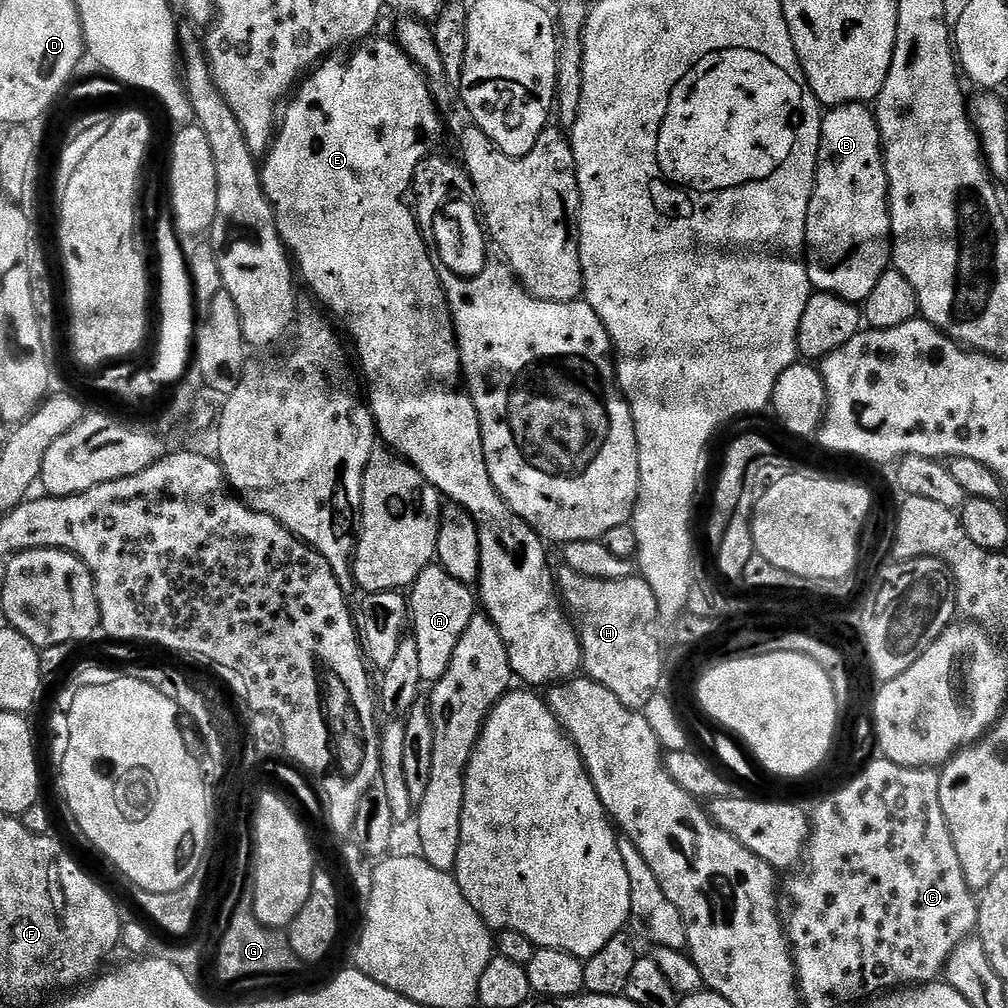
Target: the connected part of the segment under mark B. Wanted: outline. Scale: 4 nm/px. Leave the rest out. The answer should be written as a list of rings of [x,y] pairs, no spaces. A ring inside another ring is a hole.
[[[867,103],[837,104],[823,113],[820,122],[820,153],[816,163],[816,185],[806,218],[806,263],[816,292],[829,292],[843,300],[863,302],[874,290],[878,278],[889,271],[892,255],[892,223],[888,209],[888,179],[880,127]]]

